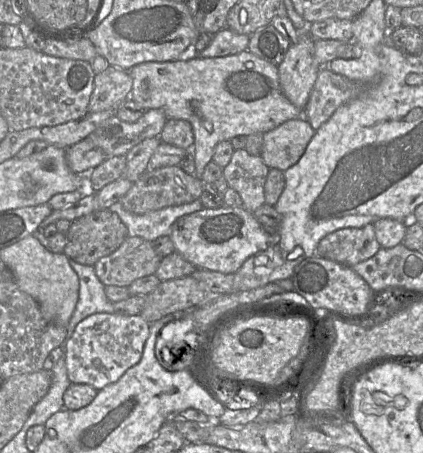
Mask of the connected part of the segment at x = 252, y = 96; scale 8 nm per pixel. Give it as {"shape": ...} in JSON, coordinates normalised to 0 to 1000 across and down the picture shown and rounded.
{"shape":[[[586,108],[530,126],[343,137],[317,146],[303,159],[314,179],[305,219],[343,243],[381,241],[397,265],[440,265],[452,274],[459,294],[459,391],[466,395],[475,395],[487,364],[501,355],[506,327],[518,313],[544,311],[558,300],[622,296],[681,265],[716,258],[716,241],[690,230],[664,199],[657,146],[605,124]]]}

